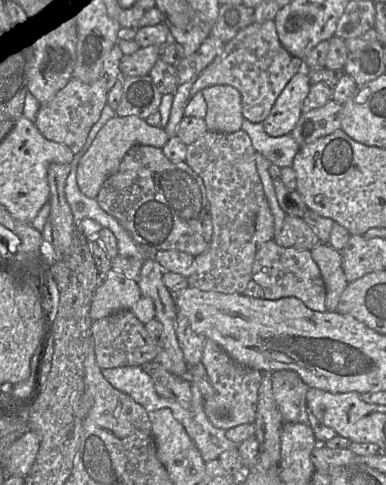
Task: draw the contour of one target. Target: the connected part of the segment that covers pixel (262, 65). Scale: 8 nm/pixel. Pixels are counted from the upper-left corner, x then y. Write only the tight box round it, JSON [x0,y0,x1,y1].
[164,20,303,138]

